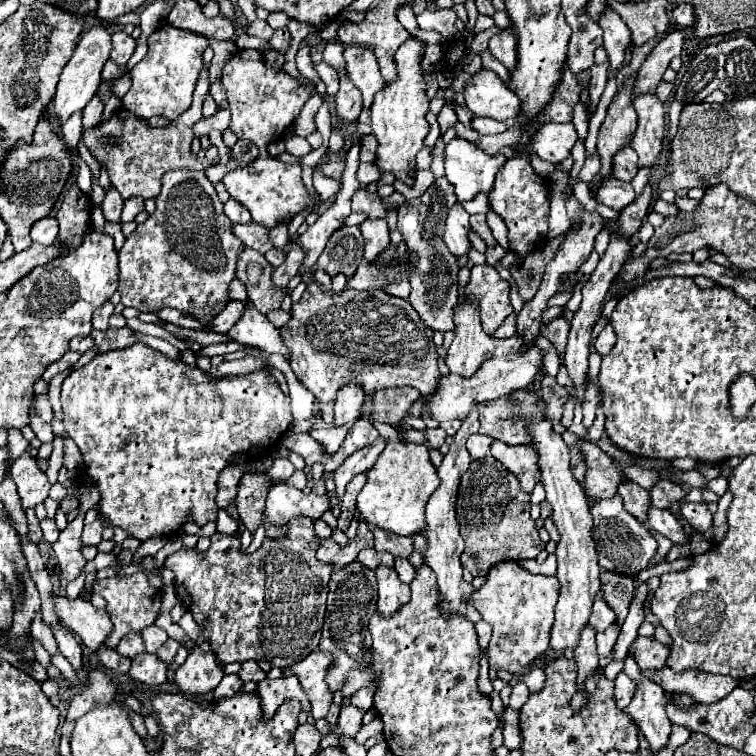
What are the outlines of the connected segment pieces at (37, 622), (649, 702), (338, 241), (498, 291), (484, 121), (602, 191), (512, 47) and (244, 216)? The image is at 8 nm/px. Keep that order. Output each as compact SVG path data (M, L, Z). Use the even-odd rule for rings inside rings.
M36 612L36 618L34 618L32 628L30 628L30 636L36 638L36 640L40 640L40 642L44 644L44 648L46 648L50 654L58 652L58 650L56 650L56 640L54 640L54 636L52 636L52 630L44 624L40 612Z
M634 658L626 660L624 672L632 680L638 682L636 696L630 702L630 706L626 708L626 712L638 724L640 732L644 734L646 742L650 744L652 754L658 754L662 748L666 748L670 732L672 732L672 722L666 716L666 704L668 704L666 692L658 684L654 684L652 680L648 680L640 674L640 668L634 662Z
M342 226L330 236L322 256L318 258L316 266L310 268L310 272L324 270L328 272L328 276L344 274L350 278L356 272L362 256L364 256L364 238L358 226Z
M488 264L472 268L472 276L464 294L470 298L474 296L480 302L482 328L490 336L506 320L506 316L514 312L508 298L510 284L502 280L500 274Z
M472 116L470 120L470 128L480 132L480 134L500 134L508 128L508 124L492 120L492 118L480 118L480 116Z
M610 178L610 180L604 180L602 186L598 188L596 192L596 200L614 208L614 210L622 210L626 208L628 204L634 202L636 194L634 194L634 188L632 184L628 182L622 182L622 180L616 180L616 178Z
M498 32L490 38L488 50L510 70L516 66L516 36L510 32Z
M232 198L224 204L224 212L226 212L226 216L228 216L232 222L250 222L250 220L252 220L250 212L248 212L242 204L238 204L236 200L232 200Z

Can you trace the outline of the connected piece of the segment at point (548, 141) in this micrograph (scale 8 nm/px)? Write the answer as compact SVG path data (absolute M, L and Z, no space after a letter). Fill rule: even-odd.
M546 122L536 130L530 146L542 160L558 164L570 154L576 140L578 140L578 136L576 136L572 122L568 122L568 124Z

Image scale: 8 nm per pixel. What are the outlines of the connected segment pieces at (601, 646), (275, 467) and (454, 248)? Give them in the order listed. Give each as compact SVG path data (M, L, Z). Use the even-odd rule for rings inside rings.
M612 624L610 628L606 628L604 632L596 634L596 644L598 644L598 654L600 656L608 656L616 644L616 638L620 634L620 628L616 624Z
M276 458L274 464L270 466L270 470L266 472L276 484L284 484L292 474L294 474L294 466L290 460L286 458Z
M458 202L448 212L442 238L444 238L448 250L454 256L464 256L470 250L470 240L468 240L470 224L468 224L468 218L470 218L470 214Z

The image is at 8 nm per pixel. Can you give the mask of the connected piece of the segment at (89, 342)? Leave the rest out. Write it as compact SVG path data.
M76 336L76 338L72 338L72 342L70 342L70 350L76 350L76 352L80 352L80 354L84 354L86 350L90 350L94 346L94 340L90 338L90 336Z

